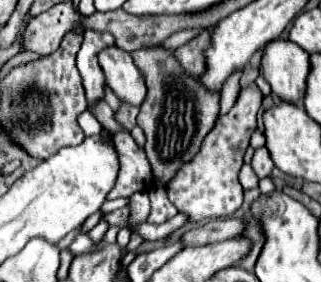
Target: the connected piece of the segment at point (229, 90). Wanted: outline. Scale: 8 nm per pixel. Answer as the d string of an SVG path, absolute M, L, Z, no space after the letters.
M240 70L234 72L234 78L230 82L226 82L226 86L222 88L222 92L220 92L220 114L218 114L218 117L224 116L234 106L236 96L240 92L240 74L242 74Z

